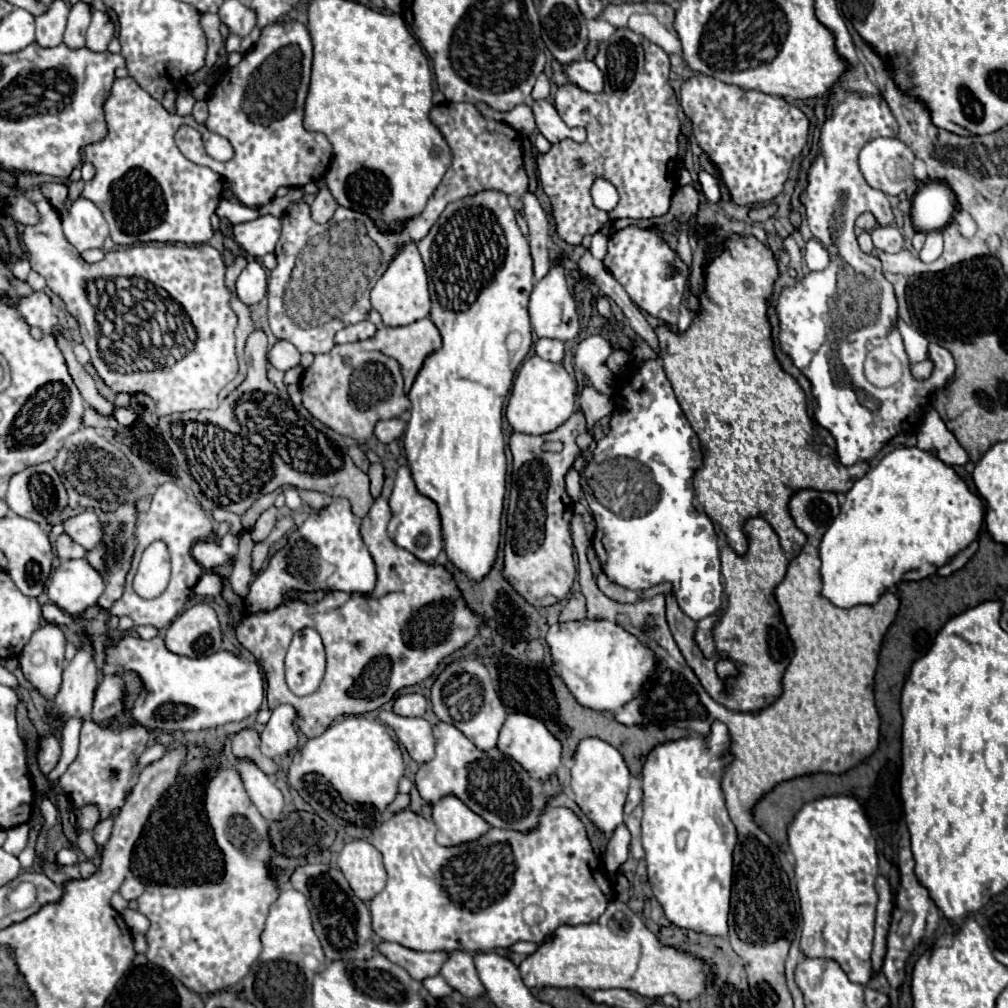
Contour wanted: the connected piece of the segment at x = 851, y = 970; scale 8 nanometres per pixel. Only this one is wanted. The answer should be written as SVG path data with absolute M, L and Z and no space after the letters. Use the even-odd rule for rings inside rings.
M822 796L804 804L788 826L788 844L796 858L796 884L800 896L803 921L800 948L806 956L832 958L848 974L852 982L868 984L872 976L870 952L874 938L876 896L875 882L879 875L876 840L866 814L850 796Z

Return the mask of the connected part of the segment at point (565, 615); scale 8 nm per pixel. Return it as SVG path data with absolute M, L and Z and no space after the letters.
M574 592L566 602L560 612L560 622L572 622L572 620L582 620L586 616L586 606L584 606L584 596L580 592Z

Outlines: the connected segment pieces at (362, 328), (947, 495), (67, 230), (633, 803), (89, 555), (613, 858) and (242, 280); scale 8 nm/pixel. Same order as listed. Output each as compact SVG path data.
M370 320L352 324L352 326L344 326L340 332L336 332L334 342L336 344L346 344L346 342L358 342L358 340L366 340L372 338L376 334L376 326Z
M916 446L896 448L886 454L876 468L868 470L860 480L854 482L844 504L840 506L840 514L826 530L820 542L824 586L822 596L840 608L876 604L890 586L906 580L910 574L928 578L946 562L950 562L978 536L982 518L982 500L972 494L966 482L938 458L936 450L926 452Z
M84 198L72 202L68 216L62 220L66 240L78 250L86 252L92 248L102 248L108 238L108 224L102 212Z
M630 788L630 792L628 792L628 800L626 800L626 806L624 806L624 812L626 814L630 814L640 802L642 802L642 788Z
M122 502L114 512L104 512L102 508L88 508L92 510L98 518L100 524L104 526L104 536L102 542L86 552L86 560L88 564L102 576L104 580L104 594L98 598L96 606L100 610L108 610L124 592L124 582L126 582L126 574L130 570L132 558L134 558L134 550L136 550L136 526L138 526L138 506L134 502Z
M620 826L614 830L614 834L608 840L608 846L604 850L604 864L610 874L620 872L624 862L628 860L628 844L630 844L630 832L626 826Z
M250 260L236 280L236 296L246 304L258 304L266 296L266 270L260 262Z

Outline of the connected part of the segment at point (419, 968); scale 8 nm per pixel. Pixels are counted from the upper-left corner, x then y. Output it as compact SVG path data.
M378 942L376 950L384 954L388 960L396 962L400 968L408 970L412 978L424 980L428 976L436 976L446 958L446 952L416 952L396 942Z

